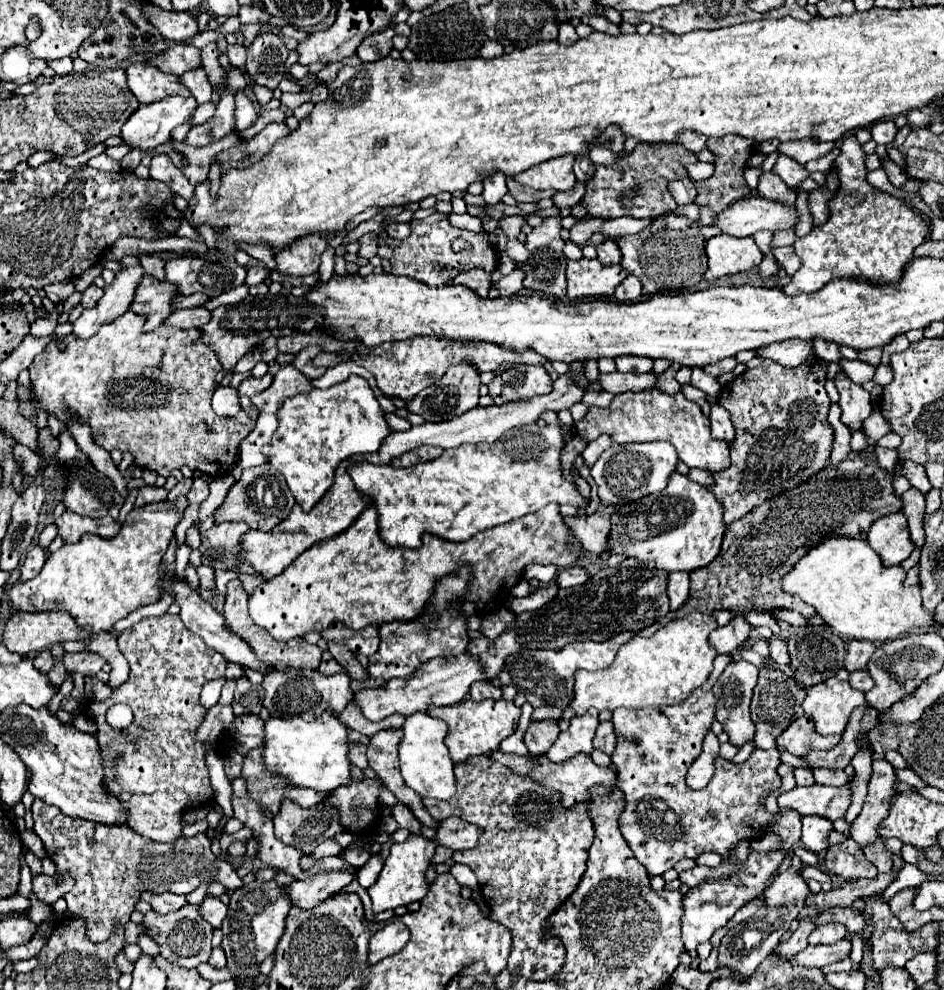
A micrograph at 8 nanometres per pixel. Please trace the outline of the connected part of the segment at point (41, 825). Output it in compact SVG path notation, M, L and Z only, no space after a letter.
M39 798L33 802L33 820L35 834L43 840L47 856L57 866L57 874L69 872L75 880L73 890L65 894L67 912L85 922L87 938L91 942L105 942L111 938L115 924L125 926L143 890L155 894L167 890L173 894L189 894L201 882L211 884L215 880L229 892L243 886L229 862L211 854L211 840L207 834L179 838L175 844L159 844L135 834L127 824L107 826L69 818Z

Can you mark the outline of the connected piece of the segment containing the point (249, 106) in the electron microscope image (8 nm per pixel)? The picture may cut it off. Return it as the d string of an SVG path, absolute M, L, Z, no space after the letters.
M243 90L235 92L235 132L243 132L253 126L257 120L257 112L253 102L247 98Z

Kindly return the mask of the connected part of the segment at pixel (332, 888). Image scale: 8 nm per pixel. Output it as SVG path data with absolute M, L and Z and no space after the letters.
M319 872L317 876L305 880L305 882L291 882L285 886L285 894L289 896L291 904L301 910L311 910L311 906L317 906L319 902L327 900L329 896L337 894L343 886L347 886L353 880L351 872Z

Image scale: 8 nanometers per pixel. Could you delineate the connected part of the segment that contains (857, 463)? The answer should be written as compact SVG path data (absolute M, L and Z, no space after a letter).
M851 452L839 466L825 468L795 490L787 490L771 502L763 502L751 516L731 524L715 562L691 572L691 598L687 606L679 610L679 616L687 616L693 610L745 612L749 608L761 612L787 608L803 616L813 616L815 610L787 594L779 586L779 578L787 574L799 556L815 546L815 542L831 534L851 534L853 538L865 540L875 518L897 510L901 510L901 498L893 494L891 474L881 470L877 462L865 464L857 452Z

